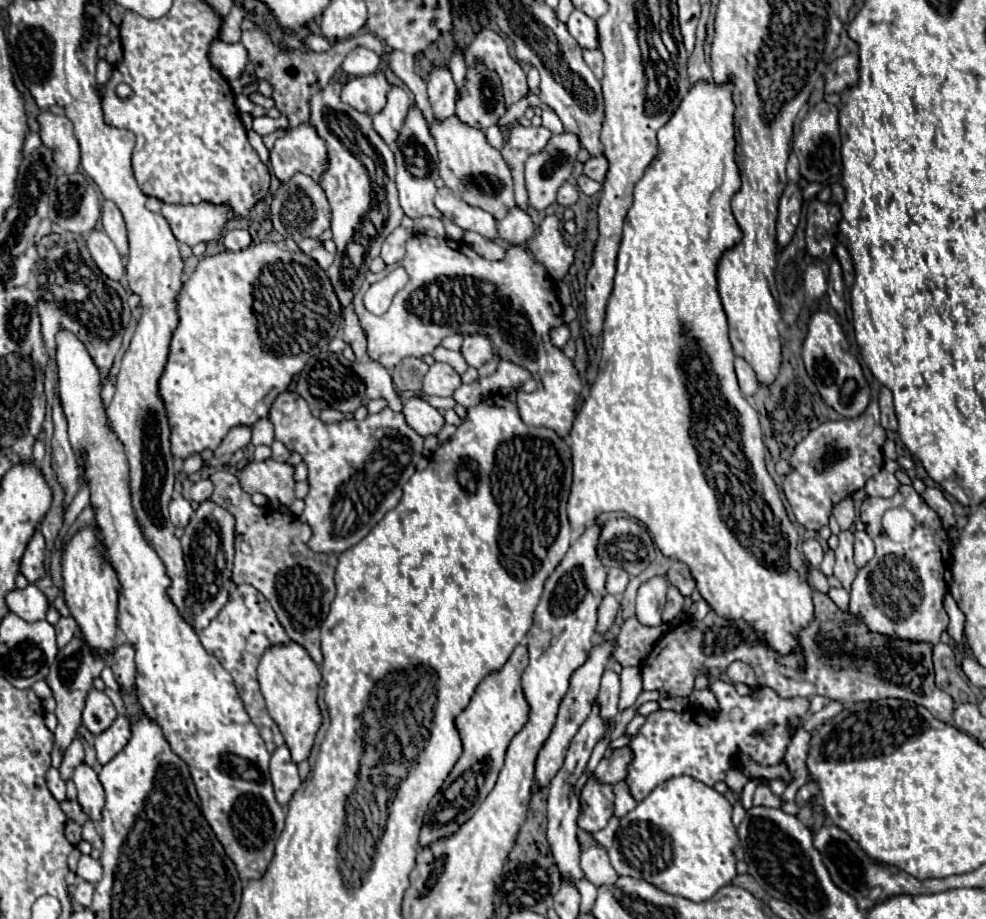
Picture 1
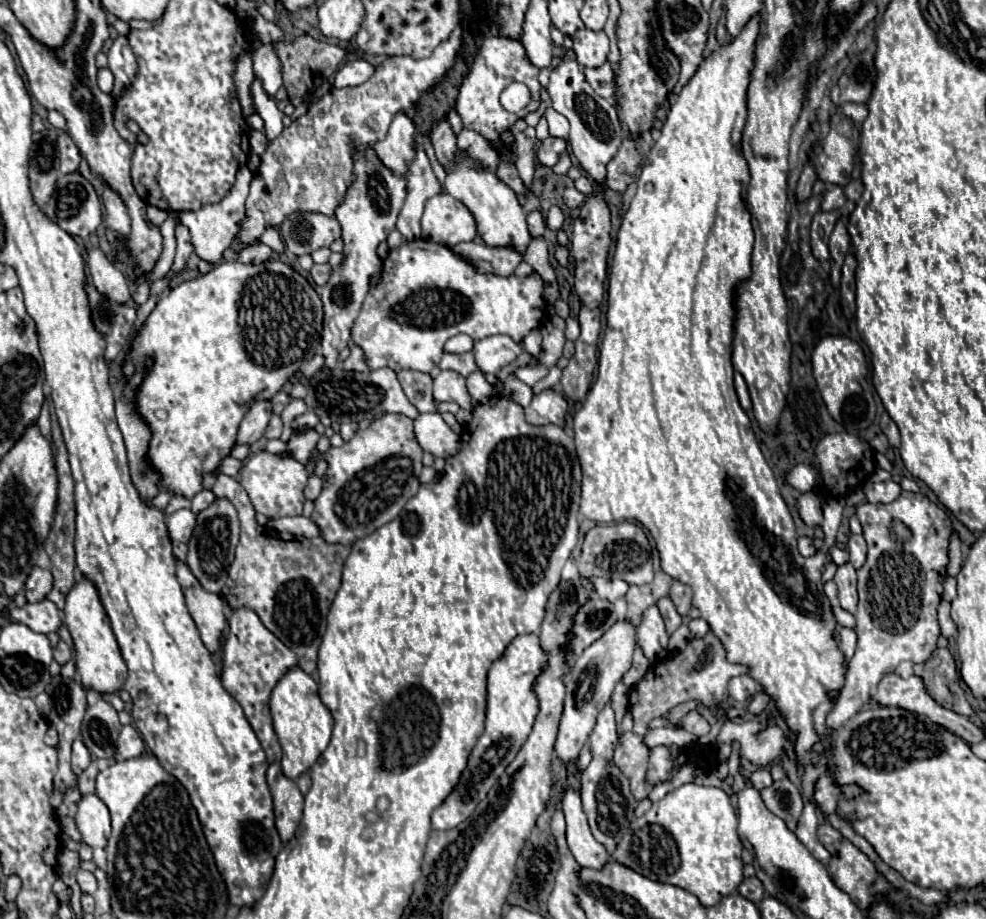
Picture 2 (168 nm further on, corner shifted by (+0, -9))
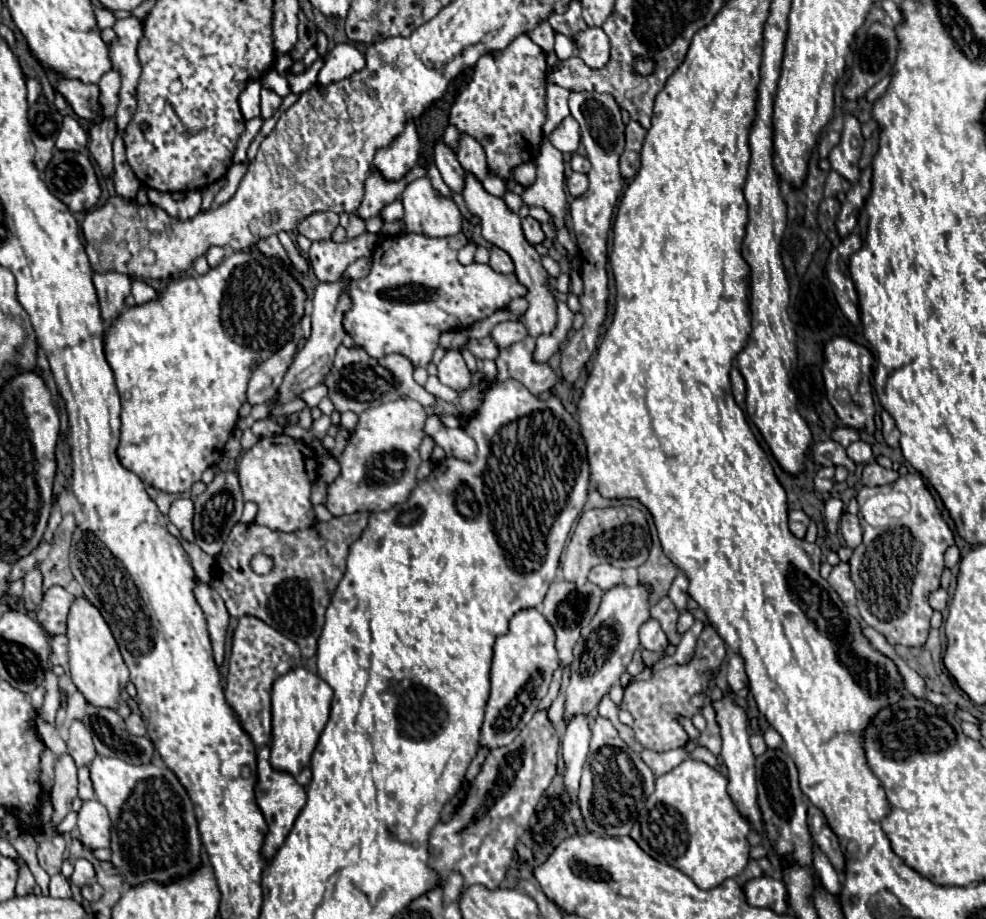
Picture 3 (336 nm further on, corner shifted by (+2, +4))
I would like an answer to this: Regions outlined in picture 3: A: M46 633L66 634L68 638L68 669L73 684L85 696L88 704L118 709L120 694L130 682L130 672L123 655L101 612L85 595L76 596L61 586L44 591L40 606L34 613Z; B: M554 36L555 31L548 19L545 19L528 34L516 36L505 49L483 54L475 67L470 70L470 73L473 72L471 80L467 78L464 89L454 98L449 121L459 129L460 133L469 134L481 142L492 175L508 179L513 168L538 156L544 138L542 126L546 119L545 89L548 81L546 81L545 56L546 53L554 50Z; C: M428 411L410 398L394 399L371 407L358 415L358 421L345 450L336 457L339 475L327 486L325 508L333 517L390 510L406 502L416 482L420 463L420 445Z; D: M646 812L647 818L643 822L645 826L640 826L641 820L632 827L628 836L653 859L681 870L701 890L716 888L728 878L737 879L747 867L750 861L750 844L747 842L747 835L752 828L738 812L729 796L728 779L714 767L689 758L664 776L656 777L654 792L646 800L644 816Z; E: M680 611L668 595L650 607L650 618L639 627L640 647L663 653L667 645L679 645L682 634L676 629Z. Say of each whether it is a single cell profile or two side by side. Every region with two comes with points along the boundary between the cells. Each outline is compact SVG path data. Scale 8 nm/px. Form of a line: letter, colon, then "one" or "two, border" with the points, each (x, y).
A: two, border (77, 596), (70, 603), (67, 612), (65, 620), (66, 633)
B: two, border (528, 34), (536, 43), (546, 52)
C: one
D: one
E: two, border (650, 617), (654, 617), (659, 622), (660, 628), (669, 642)

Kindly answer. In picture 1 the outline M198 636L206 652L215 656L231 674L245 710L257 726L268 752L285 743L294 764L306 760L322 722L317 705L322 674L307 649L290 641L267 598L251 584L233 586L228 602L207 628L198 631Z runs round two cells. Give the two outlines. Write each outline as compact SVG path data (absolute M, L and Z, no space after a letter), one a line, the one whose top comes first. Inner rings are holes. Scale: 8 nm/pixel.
M251 584L233 586L228 602L216 618L203 631L198 631L200 644L206 652L215 656L221 666L231 674L235 687L251 721L257 726L268 752L284 744L280 728L266 708L258 682L257 670L260 658L272 644L289 642L289 635L281 626L269 601Z
M297 642L272 644L259 661L257 676L269 715L280 728L284 743L289 747L293 763L299 765L310 755L315 734L322 722L317 695L322 681L320 667L307 649Z

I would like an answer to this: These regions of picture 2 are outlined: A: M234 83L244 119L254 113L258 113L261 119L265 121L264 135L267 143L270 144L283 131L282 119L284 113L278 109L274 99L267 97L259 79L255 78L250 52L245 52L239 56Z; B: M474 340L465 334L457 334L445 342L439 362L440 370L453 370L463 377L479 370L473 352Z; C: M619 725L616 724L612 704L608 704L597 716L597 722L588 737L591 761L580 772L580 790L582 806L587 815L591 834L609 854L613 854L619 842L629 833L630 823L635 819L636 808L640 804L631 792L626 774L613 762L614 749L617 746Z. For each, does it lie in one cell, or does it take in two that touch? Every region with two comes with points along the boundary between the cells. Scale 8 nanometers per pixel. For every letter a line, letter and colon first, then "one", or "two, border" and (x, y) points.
A: two, border (256, 78), (250, 85), (250, 93), (255, 109), (258, 112)
B: two, border (471, 350), (465, 352), (444, 352)
C: one

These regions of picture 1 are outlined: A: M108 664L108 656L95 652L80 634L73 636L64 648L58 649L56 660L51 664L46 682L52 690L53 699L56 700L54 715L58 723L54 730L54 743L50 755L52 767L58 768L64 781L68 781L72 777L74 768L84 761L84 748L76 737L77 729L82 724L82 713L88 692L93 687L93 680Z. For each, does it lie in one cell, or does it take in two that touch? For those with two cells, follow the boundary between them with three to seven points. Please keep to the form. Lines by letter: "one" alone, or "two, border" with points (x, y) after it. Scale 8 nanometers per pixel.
A: two, border (76, 737), (64, 750), (58, 767)

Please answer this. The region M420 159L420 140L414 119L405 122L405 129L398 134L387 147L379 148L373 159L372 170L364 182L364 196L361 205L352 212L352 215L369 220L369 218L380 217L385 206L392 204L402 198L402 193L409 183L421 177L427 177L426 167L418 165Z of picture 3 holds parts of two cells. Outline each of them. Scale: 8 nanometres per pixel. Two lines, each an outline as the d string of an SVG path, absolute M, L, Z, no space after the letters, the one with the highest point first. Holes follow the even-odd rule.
M414 119L405 122L405 129L387 147L379 148L372 167L381 172L387 180L399 180L420 159L420 140Z
M417 164L410 168L403 178L387 180L379 170L372 167L364 182L364 196L361 205L352 212L352 215L364 221L369 220L369 218L380 217L385 206L402 198L402 193L409 183L427 176L426 167Z

